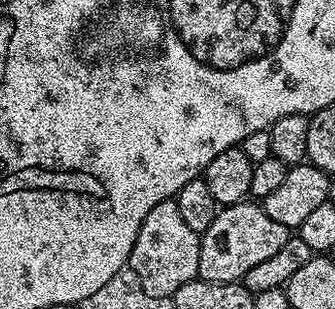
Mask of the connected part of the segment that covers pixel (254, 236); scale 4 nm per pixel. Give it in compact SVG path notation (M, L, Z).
M245 201L220 207L214 217L214 225L210 225L210 229L206 229L200 236L199 278L215 283L241 282L244 275L254 269L254 265L278 253L289 237L290 228L278 225L278 221L270 221L259 202Z

